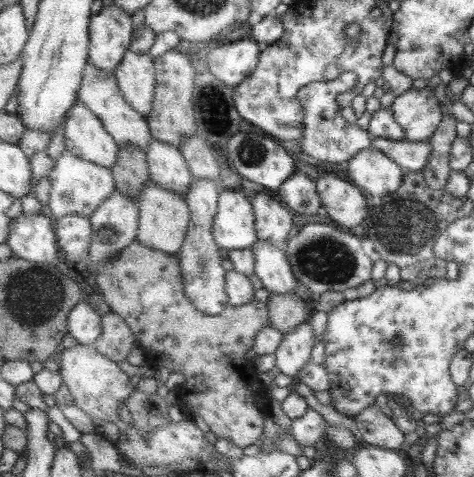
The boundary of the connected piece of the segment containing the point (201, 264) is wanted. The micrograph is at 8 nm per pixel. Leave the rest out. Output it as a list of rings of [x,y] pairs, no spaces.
[[[193,178],[191,184],[184,194],[184,201],[189,211],[189,222],[178,254],[182,264],[183,289],[185,296],[197,309],[214,317],[228,306],[228,295],[224,291],[224,276],[227,272],[221,267],[224,254],[217,253],[223,250],[217,242],[213,241],[212,236],[212,222],[216,216],[216,200],[219,198],[219,192],[214,182],[207,179]]]

